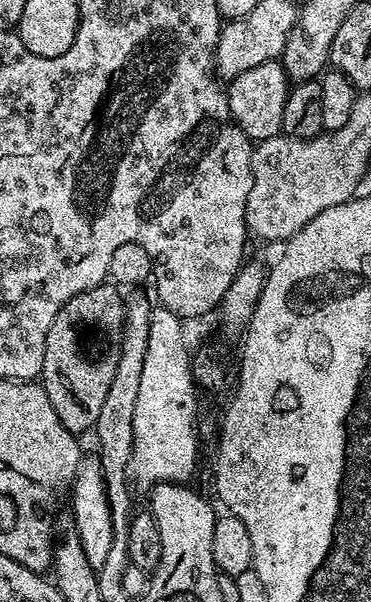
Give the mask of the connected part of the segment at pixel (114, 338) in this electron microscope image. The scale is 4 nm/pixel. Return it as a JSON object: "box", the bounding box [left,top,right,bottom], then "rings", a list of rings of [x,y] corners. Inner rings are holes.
{"box":[40,282,123,433],"rings":[[[103,282],[64,302],[60,314],[56,314],[52,322],[52,330],[48,330],[40,383],[48,394],[48,402],[52,402],[52,410],[56,410],[56,418],[60,418],[70,432],[89,433],[96,418],[100,418],[100,405],[108,394],[110,372],[94,372],[94,368],[100,367],[106,356],[113,357],[117,353],[122,340],[123,307],[123,293],[113,283]]]}

